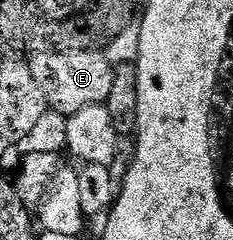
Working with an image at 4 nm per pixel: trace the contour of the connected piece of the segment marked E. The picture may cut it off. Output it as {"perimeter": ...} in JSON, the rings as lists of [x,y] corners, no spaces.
{"perimeter":[[[69,50],[52,54],[35,54],[29,59],[30,71],[44,92],[46,105],[51,111],[59,110],[62,116],[80,112],[85,106],[101,106],[109,100],[114,65],[105,53],[96,50]]]}

